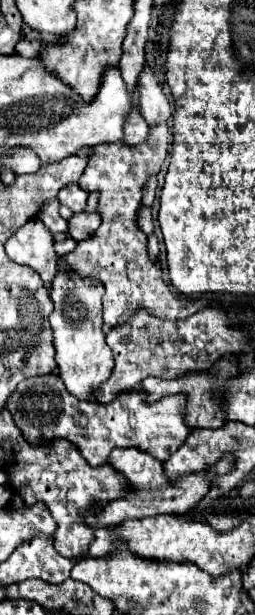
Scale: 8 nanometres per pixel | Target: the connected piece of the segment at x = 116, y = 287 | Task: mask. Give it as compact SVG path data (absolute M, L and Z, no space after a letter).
M167 124L151 126L149 138L143 144L135 146L135 160L133 160L133 148L127 148L123 142L101 144L101 146L93 148L93 156L89 158L89 164L79 180L79 186L87 194L93 194L93 192L99 194L97 212L101 214L101 226L95 230L93 236L77 242L77 248L73 252L59 256L57 268L67 274L77 274L81 278L95 278L95 280L103 282L103 286L105 286L103 322L109 328L113 328L117 324L125 324L125 320L131 320L131 316L135 316L135 312L139 312L139 310L147 310L151 316L165 318L165 320L185 320L185 318L197 314L201 308L205 308L203 300L177 300L175 292L171 292L171 286L165 284L165 280L163 280L161 266L147 258L147 236L137 226L137 214L141 210L141 200L143 200L143 186L151 176L157 176L161 172L161 166L168 155L170 140L171 133Z

